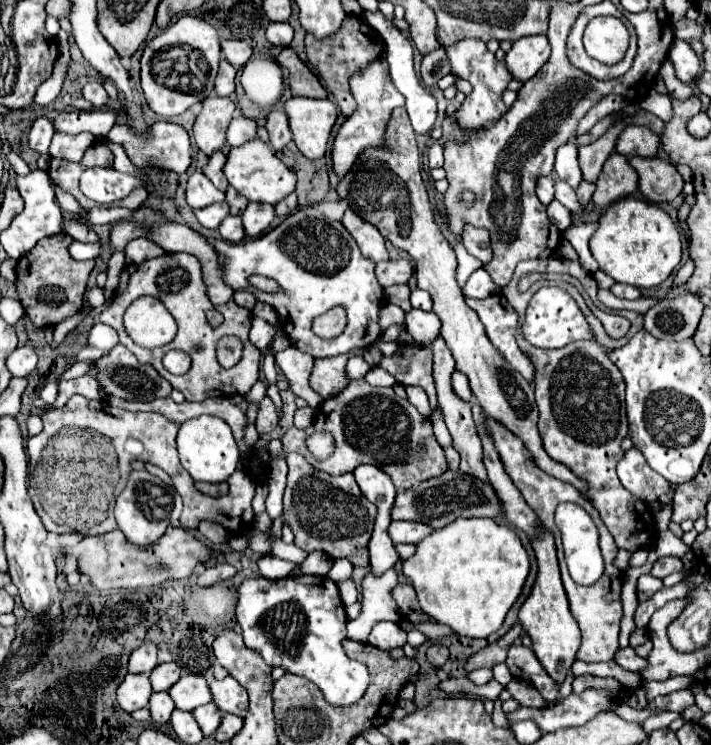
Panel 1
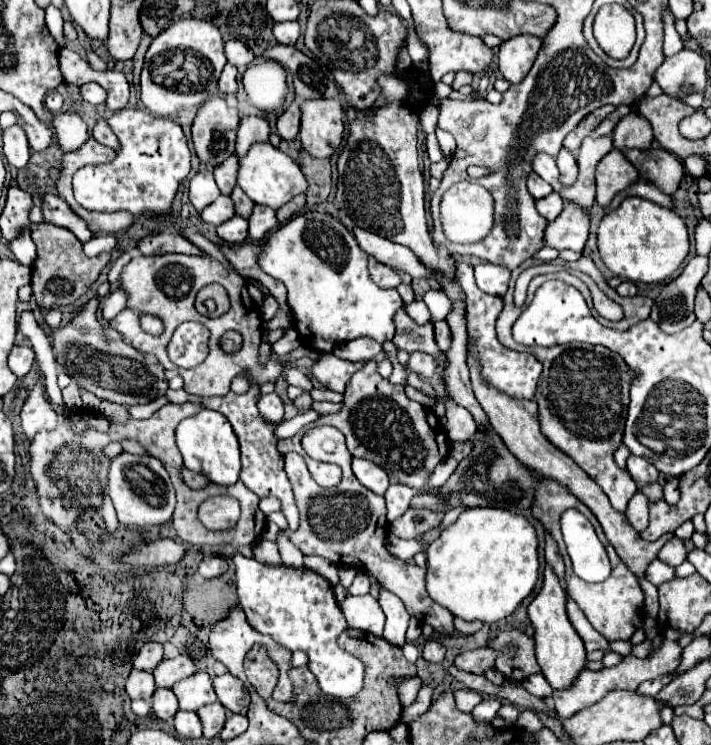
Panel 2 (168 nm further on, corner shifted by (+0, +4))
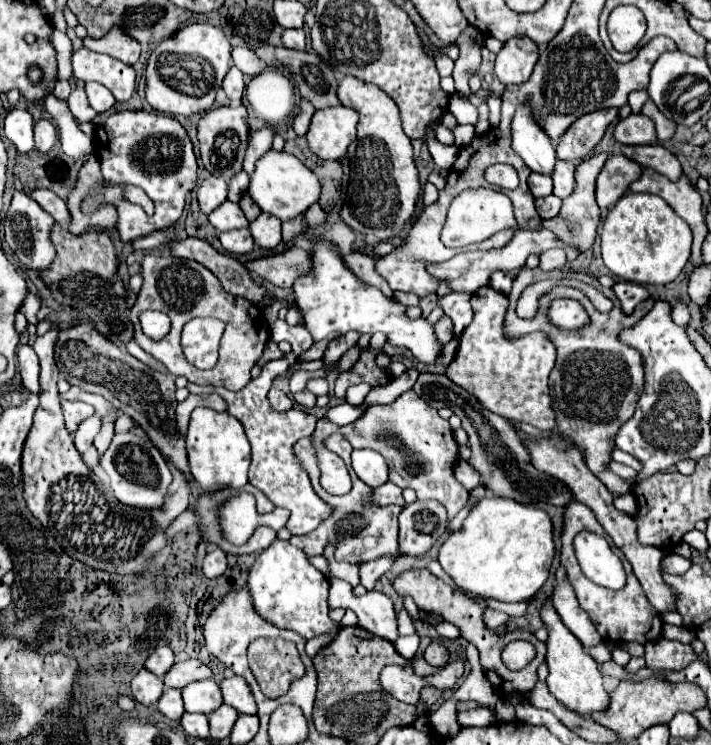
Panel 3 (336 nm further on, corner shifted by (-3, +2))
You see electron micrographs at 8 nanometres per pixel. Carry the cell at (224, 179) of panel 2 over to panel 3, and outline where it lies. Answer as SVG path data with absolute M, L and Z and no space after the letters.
M239 172L229 182L229 200L231 202L239 202L241 196L247 192L247 188L249 188L249 176L247 176L247 172Z

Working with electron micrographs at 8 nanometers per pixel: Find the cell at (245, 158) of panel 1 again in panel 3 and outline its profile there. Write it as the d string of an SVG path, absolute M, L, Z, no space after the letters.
M275 150L267 152L257 162L257 168L249 184L249 196L257 202L257 206L267 214L277 216L279 220L291 220L295 216L303 216L307 208L319 200L319 194L321 194L321 184L317 176L293 154Z

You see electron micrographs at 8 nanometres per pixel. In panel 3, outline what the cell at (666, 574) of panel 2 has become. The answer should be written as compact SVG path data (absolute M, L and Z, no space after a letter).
M675 552L667 554L663 558L663 562L661 562L661 570L669 572L669 574L683 574L689 566L691 566L691 558L683 558L683 556L675 554Z

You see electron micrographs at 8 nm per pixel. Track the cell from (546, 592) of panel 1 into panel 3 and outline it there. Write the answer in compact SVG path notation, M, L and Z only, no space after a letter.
M551 602L543 606L541 618L547 626L549 638L547 638L547 664L549 664L549 676L547 684L551 694L569 710L591 716L593 712L605 712L609 708L609 692L603 688L603 676L597 668L597 662L587 654L587 650L579 644L579 640L561 624L561 618L557 612L553 612Z

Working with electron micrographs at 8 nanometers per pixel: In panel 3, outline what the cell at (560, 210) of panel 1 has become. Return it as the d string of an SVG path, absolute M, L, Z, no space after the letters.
M545 196L545 198L537 198L535 206L537 206L537 212L541 218L553 218L553 216L557 216L557 212L561 208L561 200L557 196Z

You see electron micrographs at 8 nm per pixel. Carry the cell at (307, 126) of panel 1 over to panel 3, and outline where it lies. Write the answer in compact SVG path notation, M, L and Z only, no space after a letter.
M341 106L317 110L307 132L311 152L321 160L339 160L355 140L357 122L359 114L353 108Z

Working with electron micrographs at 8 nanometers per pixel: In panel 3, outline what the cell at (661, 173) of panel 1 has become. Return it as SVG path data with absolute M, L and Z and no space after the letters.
M647 144L647 146L621 146L621 154L639 162L643 168L653 168L663 176L677 180L681 176L681 164L675 154L661 144Z

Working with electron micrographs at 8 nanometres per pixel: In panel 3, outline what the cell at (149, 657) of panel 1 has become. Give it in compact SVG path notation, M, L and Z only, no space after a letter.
M161 646L161 648L157 648L157 650L147 658L145 668L147 668L149 672L157 674L159 678L163 678L163 676L169 672L169 668L173 666L173 662L175 662L173 650L171 650L169 646Z

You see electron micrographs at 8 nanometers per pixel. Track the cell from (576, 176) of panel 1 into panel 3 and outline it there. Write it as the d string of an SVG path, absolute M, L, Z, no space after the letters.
M557 160L555 164L555 170L551 174L553 178L553 184L555 184L555 190L553 194L557 198L567 198L573 188L575 188L575 162L563 162L563 160Z

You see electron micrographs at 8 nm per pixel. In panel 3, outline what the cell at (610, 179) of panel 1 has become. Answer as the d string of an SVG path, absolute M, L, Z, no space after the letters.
M613 154L607 158L599 178L597 178L597 204L601 210L609 210L615 202L629 190L629 184L641 176L643 168L625 158L623 154Z

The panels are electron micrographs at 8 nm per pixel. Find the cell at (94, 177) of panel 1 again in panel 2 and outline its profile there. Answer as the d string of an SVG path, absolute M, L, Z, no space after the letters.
M130 108L112 114L108 124L122 148L112 162L84 166L74 174L74 198L90 210L128 210L134 216L146 212L166 214L178 184L190 172L190 148L180 124Z

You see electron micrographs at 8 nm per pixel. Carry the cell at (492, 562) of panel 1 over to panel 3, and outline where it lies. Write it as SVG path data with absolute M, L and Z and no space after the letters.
M483 498L465 518L463 528L453 532L439 550L443 570L459 588L491 596L501 602L521 602L539 592L547 582L555 556L551 516L511 498Z

